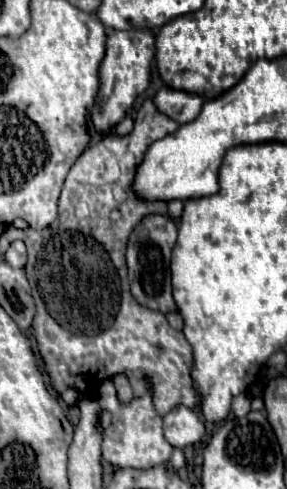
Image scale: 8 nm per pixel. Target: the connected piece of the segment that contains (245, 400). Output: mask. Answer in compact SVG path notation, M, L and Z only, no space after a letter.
M241 393L241 395L233 397L233 403L231 403L231 411L233 411L237 417L245 417L245 415L251 411L251 399L249 399L249 395Z

